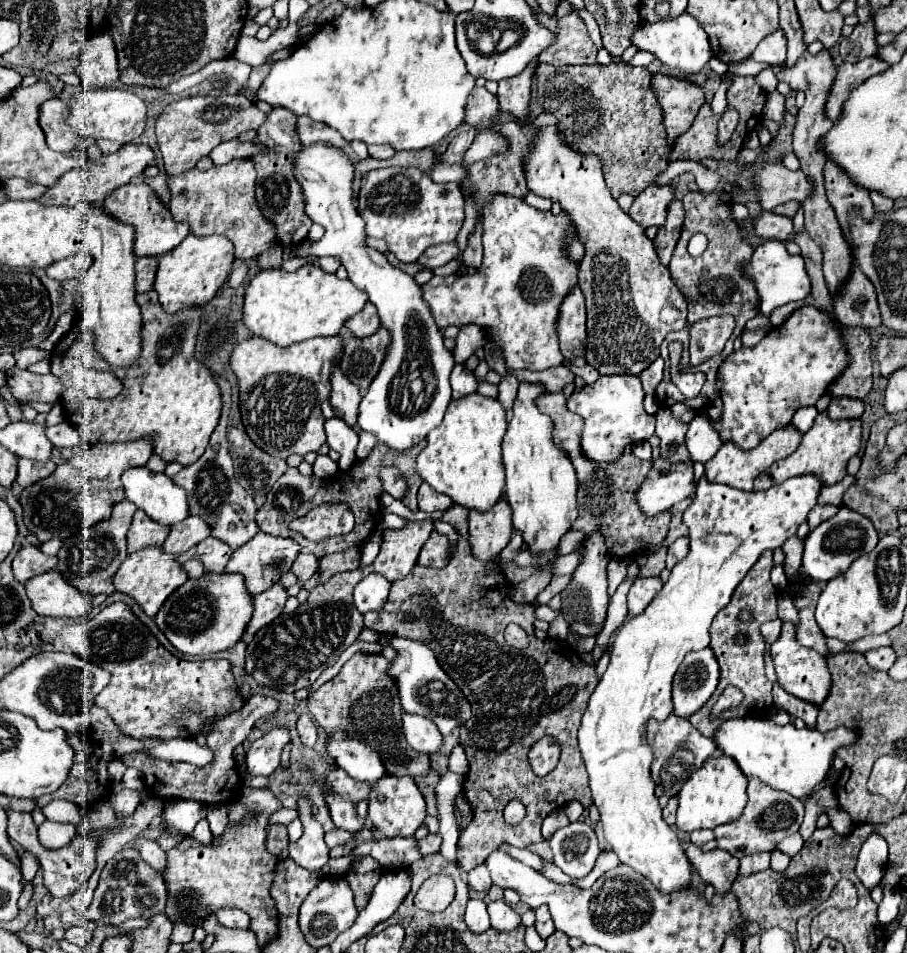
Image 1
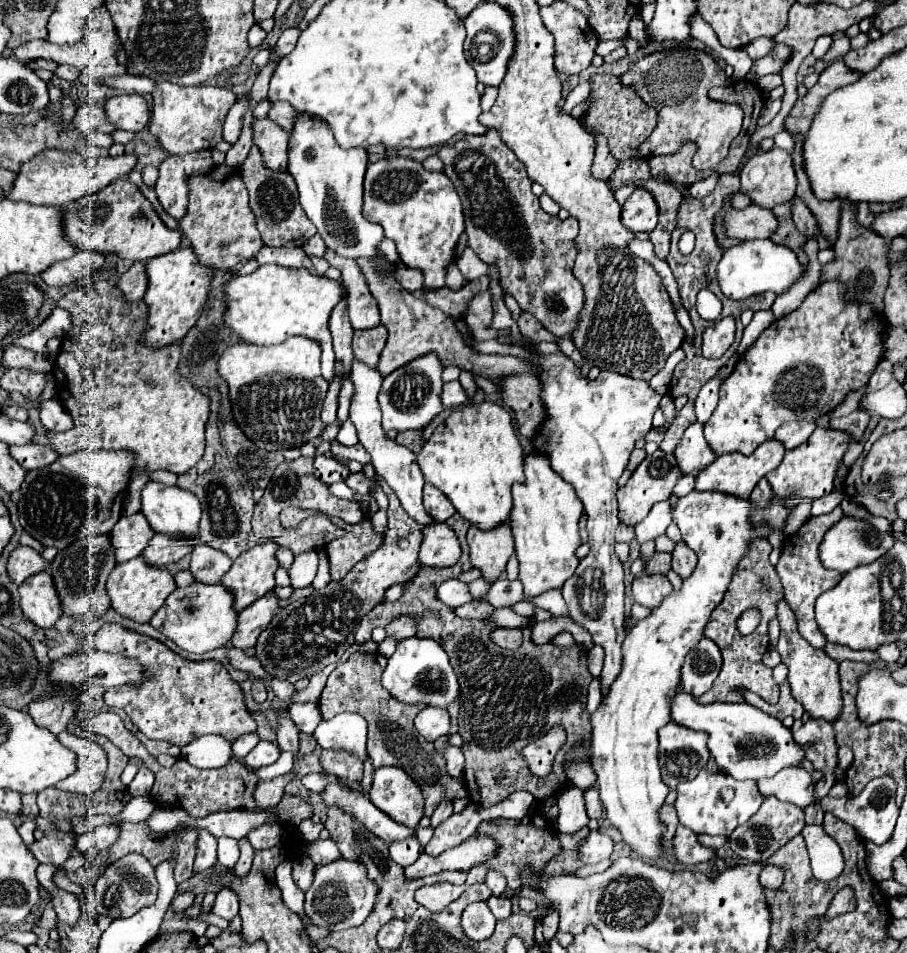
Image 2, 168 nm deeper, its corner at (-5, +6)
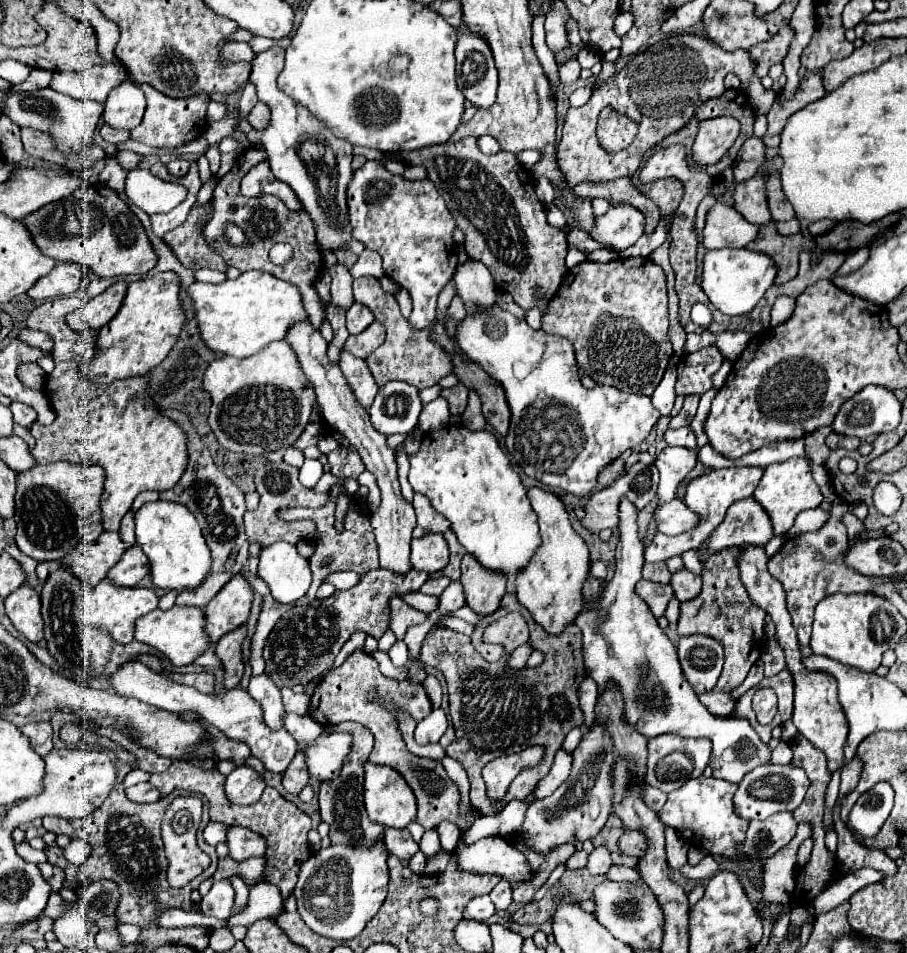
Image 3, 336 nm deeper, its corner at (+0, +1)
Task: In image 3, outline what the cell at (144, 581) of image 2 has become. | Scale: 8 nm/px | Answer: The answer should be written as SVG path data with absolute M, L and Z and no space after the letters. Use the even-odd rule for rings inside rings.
M102 579L102 583L94 587L92 599L94 599L94 609L88 617L88 623L100 629L106 629L112 635L112 639L118 643L130 643L134 639L136 619L158 607L158 595L154 593L154 589L118 587L116 583L110 583L110 579Z

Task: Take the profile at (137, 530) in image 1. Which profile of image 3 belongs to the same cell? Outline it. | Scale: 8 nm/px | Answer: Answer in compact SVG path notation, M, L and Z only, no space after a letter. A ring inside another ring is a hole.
M104 531L94 543L74 547L62 563L66 563L78 579L94 587L108 575L110 567L122 559L126 549L130 549L130 545L122 541L118 531Z

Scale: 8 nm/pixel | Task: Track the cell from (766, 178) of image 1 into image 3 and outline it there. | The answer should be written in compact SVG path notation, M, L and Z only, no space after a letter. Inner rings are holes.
M754 175L742 183L738 183L736 193L734 193L734 209L740 211L750 223L764 225L770 221L770 209L766 207L766 183L762 183L762 175Z

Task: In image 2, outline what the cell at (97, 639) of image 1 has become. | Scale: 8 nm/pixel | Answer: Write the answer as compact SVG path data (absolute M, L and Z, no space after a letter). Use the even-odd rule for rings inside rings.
M103 624L103 628L95 634L95 648L101 652L117 652L127 654L129 658L139 658L139 662L155 674L147 686L121 686L105 692L105 704L125 710L135 728L149 740L165 740L183 748L205 734L219 734L225 740L235 742L239 736L257 730L257 722L245 708L241 686L231 680L225 666L219 662L185 660L171 652L165 644L153 638L149 638L147 644L145 636L129 632L119 624Z

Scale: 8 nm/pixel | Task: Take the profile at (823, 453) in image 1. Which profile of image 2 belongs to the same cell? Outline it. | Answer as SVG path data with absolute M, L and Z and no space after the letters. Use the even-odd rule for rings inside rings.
M817 428L807 442L803 442L801 446L785 452L783 462L779 464L777 470L773 470L771 474L767 474L767 482L773 488L773 494L779 498L787 498L783 500L787 506L797 506L803 500L817 500L825 494L829 494L833 490L833 478L835 478L835 470L837 464L843 460L845 450L851 444L851 436L839 430L823 430Z

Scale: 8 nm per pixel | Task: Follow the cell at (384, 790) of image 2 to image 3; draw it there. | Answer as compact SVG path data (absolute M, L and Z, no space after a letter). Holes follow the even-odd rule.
M366 761L364 769L366 769L364 807L366 807L370 821L380 823L384 827L396 827L396 829L402 829L408 823L412 823L416 819L416 799L414 799L414 793L410 791L410 787L408 787L408 783L402 779L402 775L398 775L398 771L394 771L392 767L374 765L370 761Z

